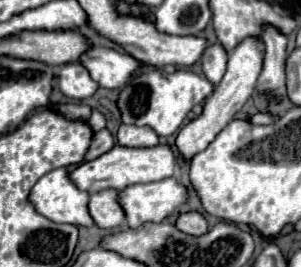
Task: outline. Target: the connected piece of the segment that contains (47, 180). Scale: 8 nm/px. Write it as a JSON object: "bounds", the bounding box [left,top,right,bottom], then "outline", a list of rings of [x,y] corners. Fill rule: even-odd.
{"bounds":[30,168,94,226],"outline":[[[58,168],[42,176],[30,194],[30,202],[34,202],[42,216],[52,222],[76,226],[94,226],[88,212],[88,198],[90,194],[78,190],[70,180],[68,168]]]}

